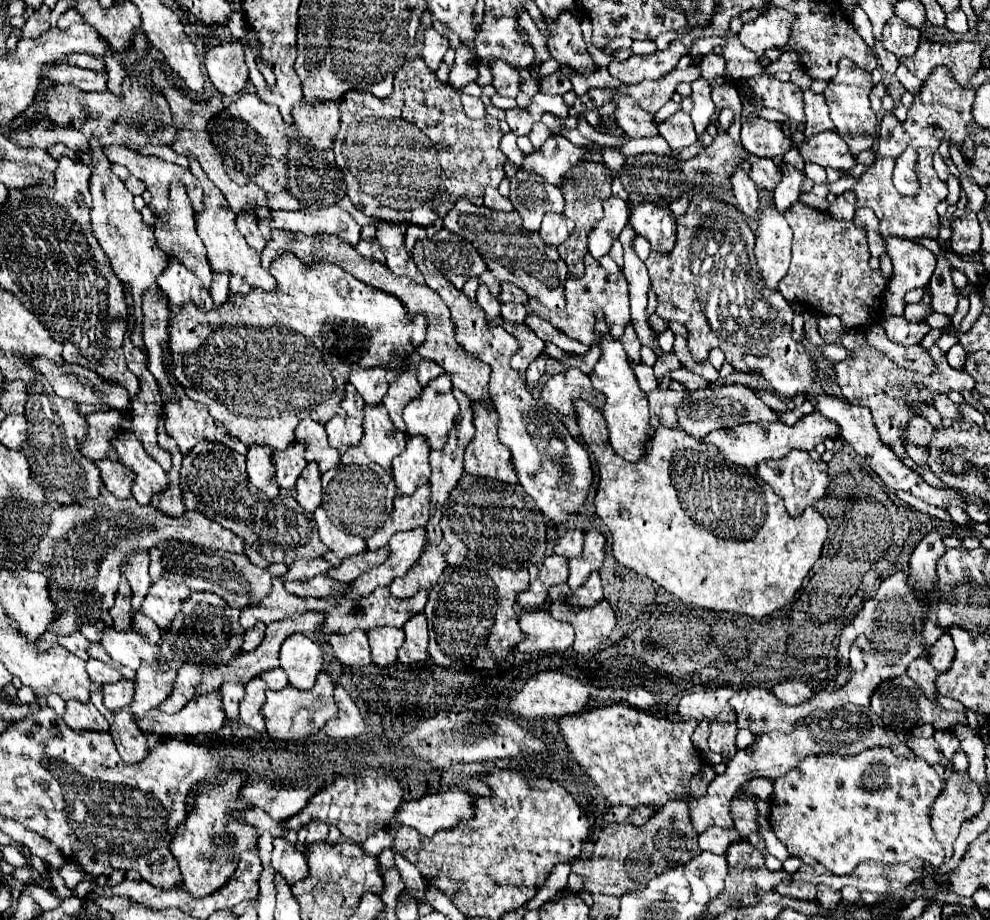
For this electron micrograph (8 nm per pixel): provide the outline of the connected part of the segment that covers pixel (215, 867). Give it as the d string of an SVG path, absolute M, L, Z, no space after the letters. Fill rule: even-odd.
M237 773L229 775L223 785L203 787L197 801L193 803L193 809L187 815L187 823L179 827L171 843L171 853L177 859L183 875L183 889L193 899L203 899L221 889L229 881L229 875L233 875L233 871L237 869L237 855L257 845L259 835L255 833L255 829L229 817L229 811L245 809L245 805L239 803L239 791L243 783L245 773Z

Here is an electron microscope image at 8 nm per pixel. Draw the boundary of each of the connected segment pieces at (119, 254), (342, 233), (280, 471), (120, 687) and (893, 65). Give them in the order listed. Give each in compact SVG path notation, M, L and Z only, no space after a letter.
M97 139L89 141L91 151L81 153L81 161L87 163L93 171L91 175L91 193L93 193L93 209L91 209L91 223L93 223L93 233L107 253L115 275L131 289L133 297L133 329L131 329L131 341L141 347L143 353L147 353L143 345L143 313L141 313L141 297L145 291L159 291L157 287L157 275L165 271L169 265L169 257L157 247L153 229L149 229L141 221L141 213L135 211L133 207L133 195L127 191L123 181L111 171L111 161L105 159L105 153Z
M337 205L333 207L307 207L297 211L275 211L275 229L299 231L303 235L319 235L325 229L331 235L339 235L349 245L359 241L359 225L351 219L351 215Z
M291 445L283 453L273 453L275 465L275 481L281 489L293 489L297 483L297 475L307 467L301 445Z
M121 679L113 685L105 685L103 687L103 703L111 709L123 709L131 703L133 699L133 691L135 691L135 681L133 679Z
M881 45L875 47L875 53L877 53L877 57L879 57L879 63L881 63L883 71L885 71L885 73L895 73L895 69L897 69L897 65L899 65L899 59L895 59L895 57L893 57L889 51L885 51Z

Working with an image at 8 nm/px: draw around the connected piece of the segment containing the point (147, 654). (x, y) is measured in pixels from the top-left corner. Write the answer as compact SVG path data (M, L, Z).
M105 627L101 645L109 653L113 663L127 665L131 669L139 669L139 663L143 661L155 665L157 659L161 659L157 645L145 643L145 639L141 639L141 635L133 631L115 631L113 627Z

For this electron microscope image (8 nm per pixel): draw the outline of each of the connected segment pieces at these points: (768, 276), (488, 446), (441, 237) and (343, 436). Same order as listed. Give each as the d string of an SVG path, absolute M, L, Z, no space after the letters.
M765 207L759 215L759 231L757 231L757 241L755 241L755 259L761 269L761 277L767 287L777 289L779 281L787 275L789 263L791 263L791 229L785 223L785 217L773 207Z
M473 403L475 437L465 451L465 473L471 477L517 483L517 475L513 467L509 467L509 451L505 451L499 441L498 415L496 411L488 411L490 406Z
M409 225L407 233L405 233L405 243L415 245L417 241L423 243L425 257L429 261L433 261L437 265L437 269L441 271L441 275L447 281L451 281L453 285L457 285L459 289L463 287L463 283L469 277L473 277L473 275L479 277L487 269L485 261L475 251L475 247L469 241L465 241L463 237L459 237L447 229L441 229L439 233L435 233L429 239L423 227Z
M347 383L347 395L345 401L341 401L341 407L347 415L335 415L333 419L329 419L329 423L325 423L327 435L329 435L329 443L331 447L335 447L339 453L343 453L349 447L357 447L363 435L363 399L361 395L357 395L357 389Z

